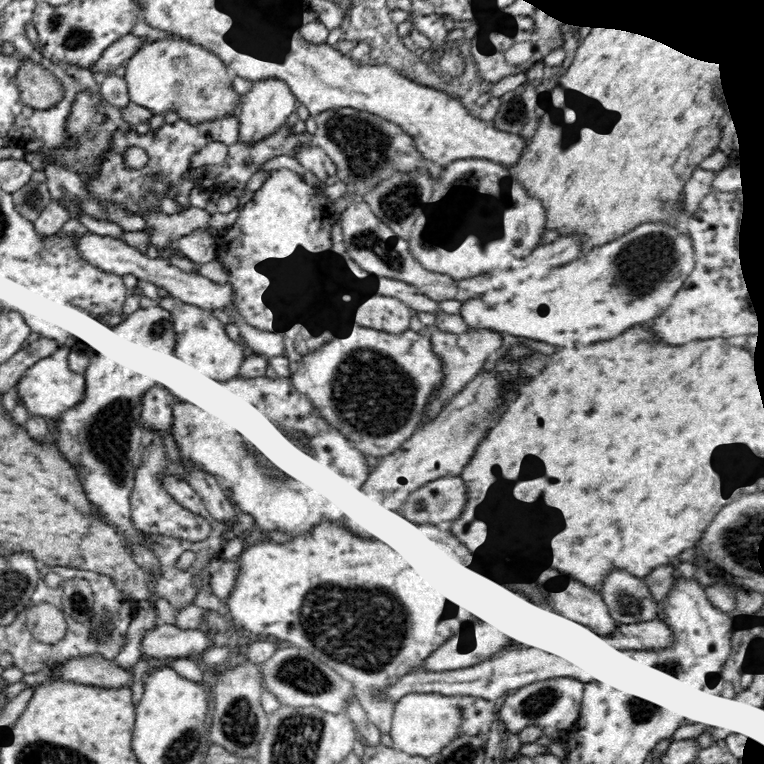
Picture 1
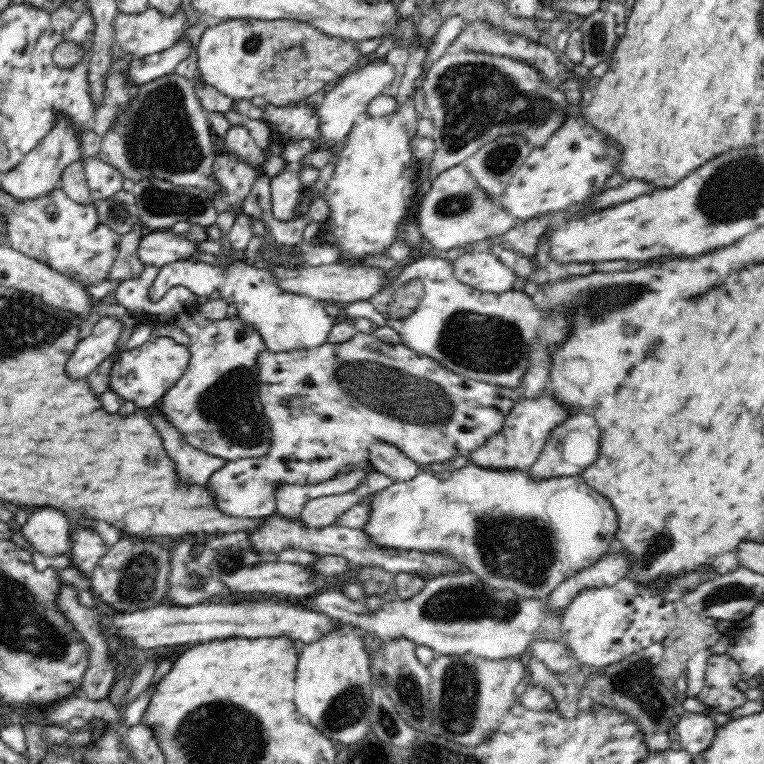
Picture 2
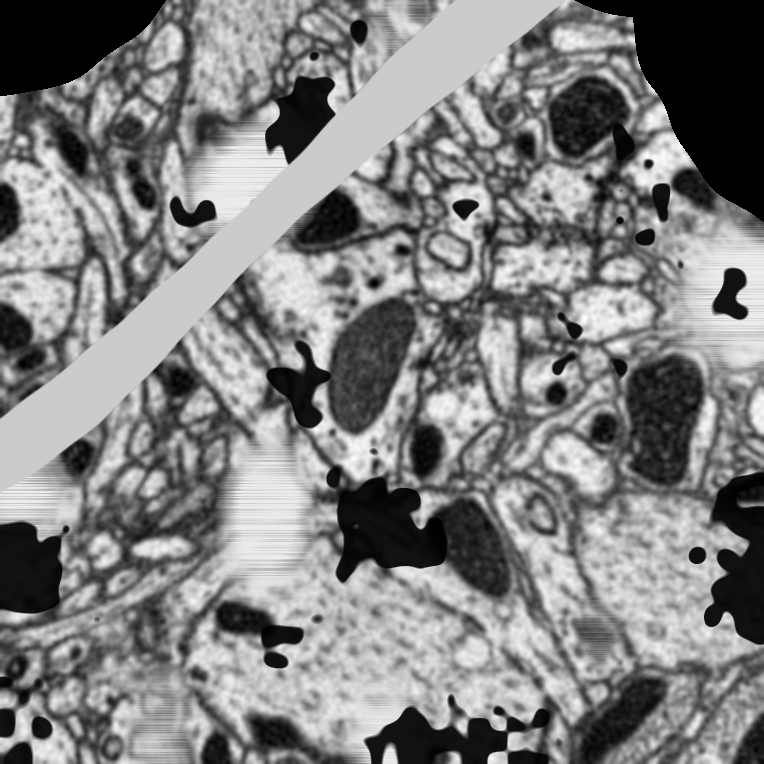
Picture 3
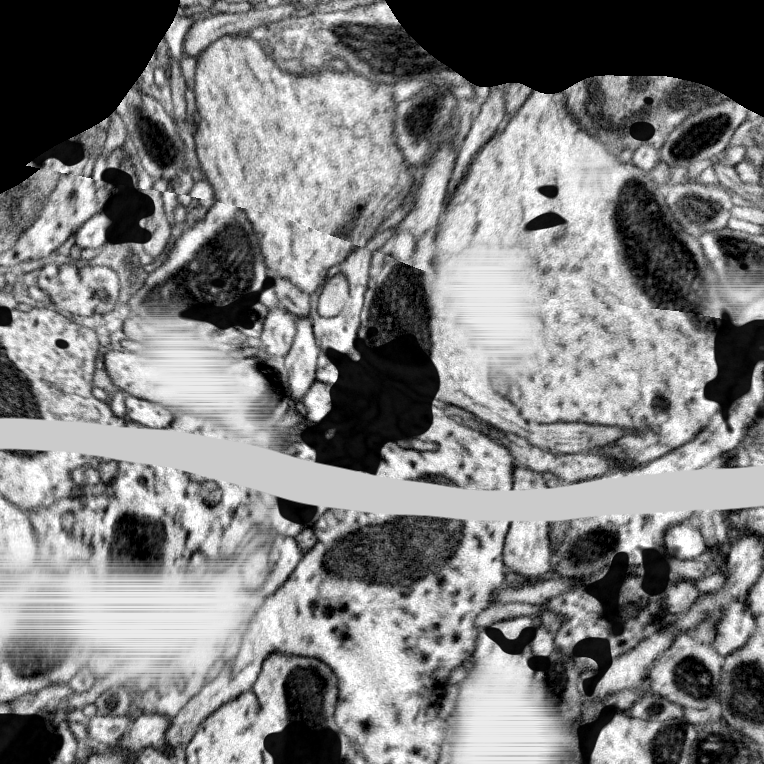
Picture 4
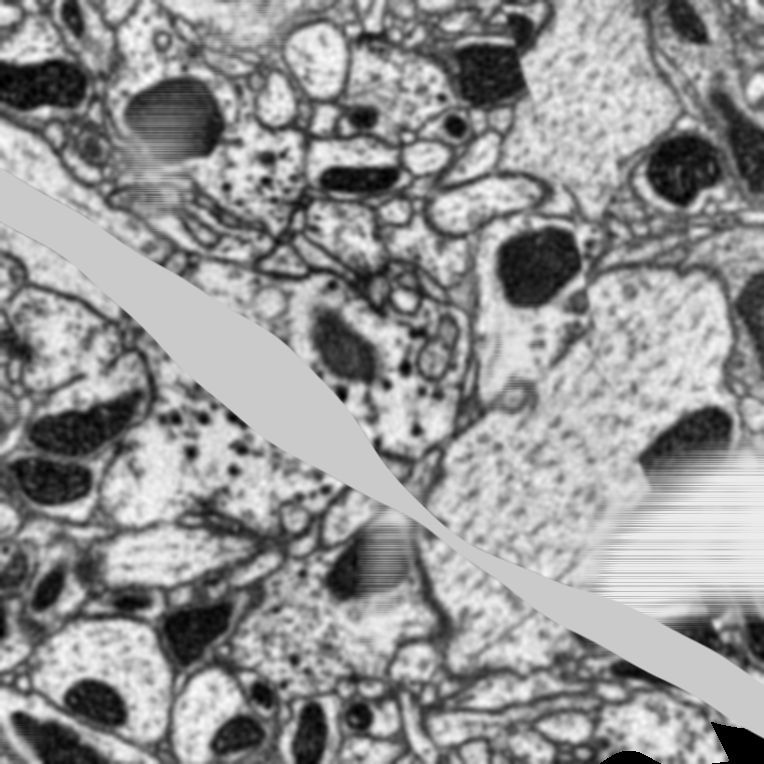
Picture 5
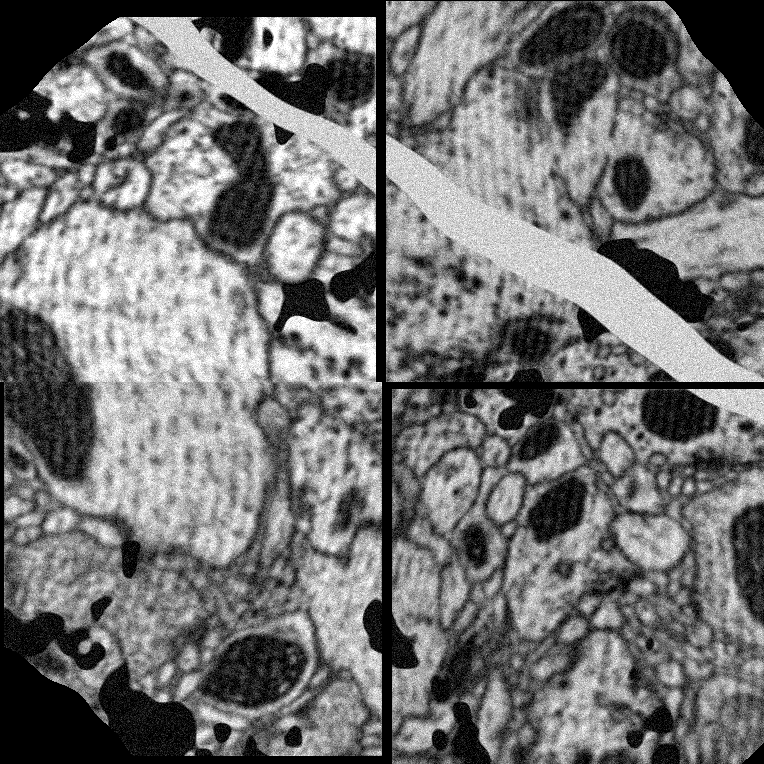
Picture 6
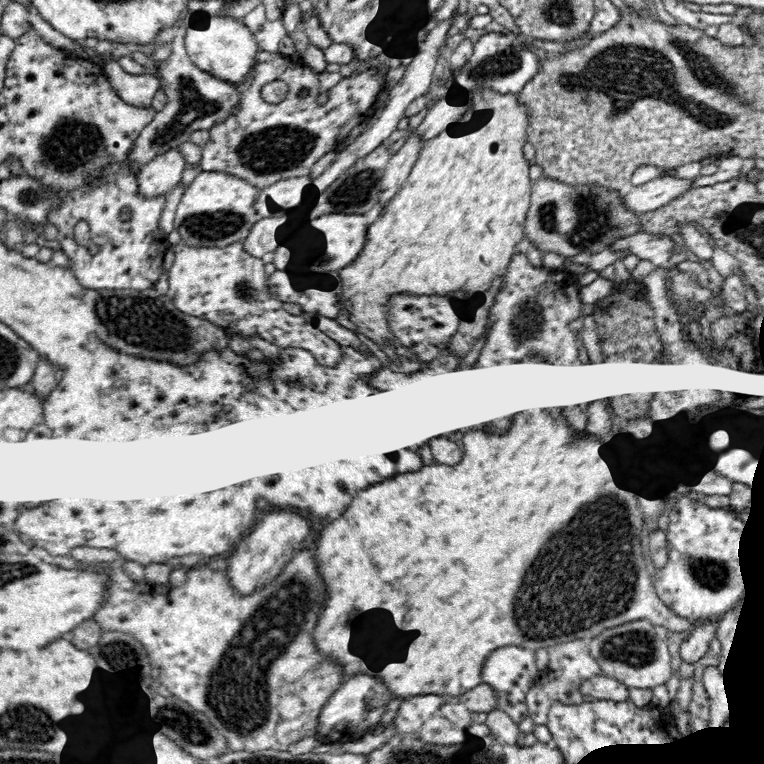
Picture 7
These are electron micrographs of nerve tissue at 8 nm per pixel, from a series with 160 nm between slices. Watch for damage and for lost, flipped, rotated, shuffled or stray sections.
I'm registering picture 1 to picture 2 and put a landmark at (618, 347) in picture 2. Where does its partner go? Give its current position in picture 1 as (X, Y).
(483, 415)

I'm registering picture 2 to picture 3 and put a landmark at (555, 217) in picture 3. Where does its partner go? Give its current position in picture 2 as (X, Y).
(239, 200)

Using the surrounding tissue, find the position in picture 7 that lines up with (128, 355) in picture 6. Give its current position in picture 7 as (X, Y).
(487, 549)

